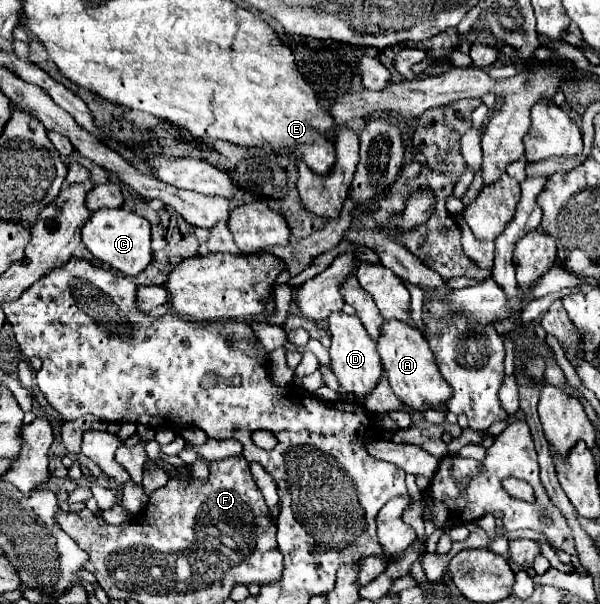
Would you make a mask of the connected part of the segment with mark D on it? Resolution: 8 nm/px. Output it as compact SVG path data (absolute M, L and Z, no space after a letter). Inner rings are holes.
M335 312L329 316L329 332L331 332L331 368L337 376L337 382L341 388L345 388L351 394L369 394L383 374L381 360L377 354L375 342L369 338L365 326L357 316L347 316L345 312Z

